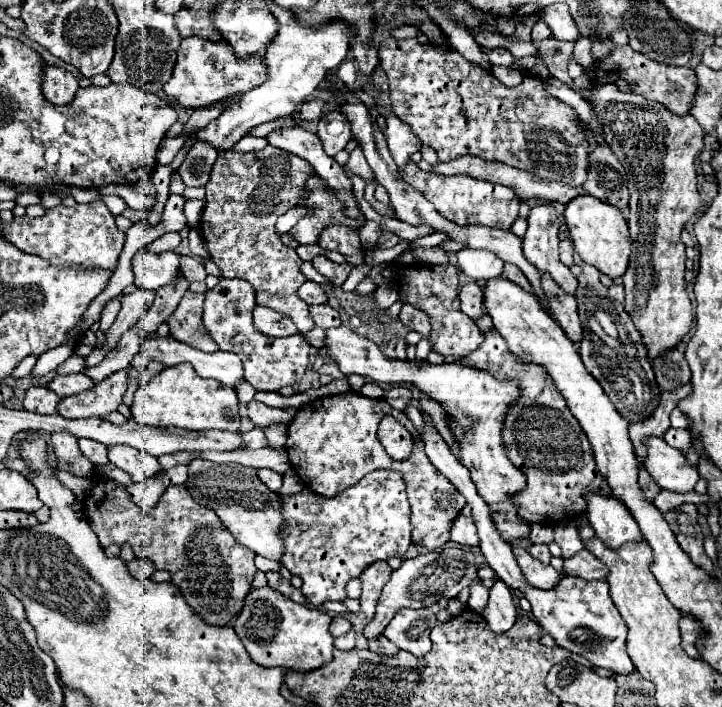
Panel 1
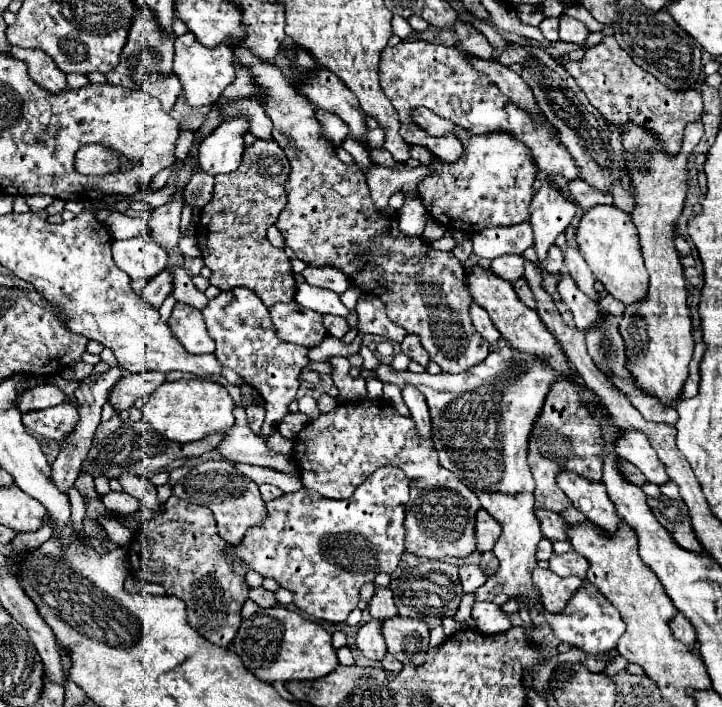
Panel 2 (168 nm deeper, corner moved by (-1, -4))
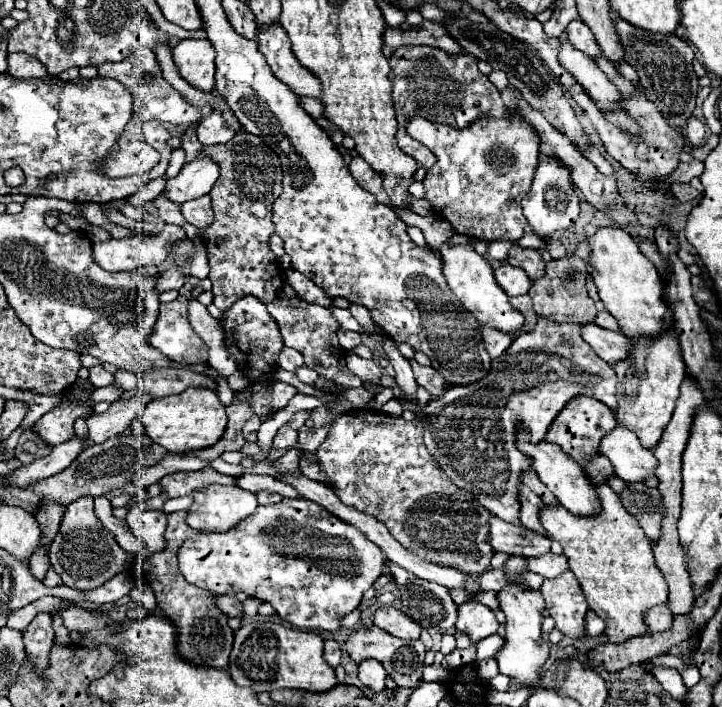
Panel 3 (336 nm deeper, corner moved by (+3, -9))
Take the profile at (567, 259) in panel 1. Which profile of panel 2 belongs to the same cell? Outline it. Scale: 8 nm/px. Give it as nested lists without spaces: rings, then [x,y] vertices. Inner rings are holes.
[[[553,245],[553,247],[549,249],[547,261],[545,261],[545,263],[539,263],[539,267],[541,267],[543,271],[547,271],[547,273],[559,273],[559,271],[565,269],[563,265],[565,265],[565,263],[563,263],[563,249],[557,247],[557,245]]]

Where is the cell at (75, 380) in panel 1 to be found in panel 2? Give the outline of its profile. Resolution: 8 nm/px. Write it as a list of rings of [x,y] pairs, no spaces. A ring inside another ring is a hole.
[[[39,385],[35,389],[29,389],[21,403],[19,403],[19,411],[25,413],[25,411],[31,411],[31,409],[45,409],[45,407],[53,407],[53,405],[59,405],[59,403],[65,403],[67,401],[67,395],[57,387],[57,385]]]

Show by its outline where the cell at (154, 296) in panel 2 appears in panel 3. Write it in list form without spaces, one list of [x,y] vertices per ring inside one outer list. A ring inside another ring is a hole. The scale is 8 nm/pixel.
[[[165,270],[159,278],[157,278],[157,292],[165,292],[165,290],[179,290],[185,284],[185,274],[179,270]]]

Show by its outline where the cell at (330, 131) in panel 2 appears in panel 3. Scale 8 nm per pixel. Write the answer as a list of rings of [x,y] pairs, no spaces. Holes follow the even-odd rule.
[[[299,96],[299,102],[301,102],[301,106],[303,106],[303,110],[305,110],[307,114],[321,118],[321,112],[323,112],[323,108],[321,108],[321,102],[319,102],[317,98],[309,98],[309,96]]]

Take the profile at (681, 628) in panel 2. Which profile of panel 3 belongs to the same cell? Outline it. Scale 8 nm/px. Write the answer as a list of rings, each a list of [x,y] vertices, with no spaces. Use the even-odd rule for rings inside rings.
[[[653,606],[645,610],[645,626],[649,626],[649,632],[663,632],[671,626],[673,614],[667,606]]]

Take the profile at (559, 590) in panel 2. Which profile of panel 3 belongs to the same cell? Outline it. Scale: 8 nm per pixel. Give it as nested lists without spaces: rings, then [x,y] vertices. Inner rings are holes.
[[[571,570],[565,574],[545,580],[541,586],[545,608],[553,616],[555,626],[573,640],[585,638],[585,614],[589,610],[583,590]]]

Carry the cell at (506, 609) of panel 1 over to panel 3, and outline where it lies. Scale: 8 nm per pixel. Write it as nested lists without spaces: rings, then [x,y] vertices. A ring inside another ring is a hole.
[[[465,602],[457,606],[457,622],[455,628],[465,632],[471,638],[471,644],[491,636],[497,632],[499,622],[491,608],[483,606],[481,602]]]

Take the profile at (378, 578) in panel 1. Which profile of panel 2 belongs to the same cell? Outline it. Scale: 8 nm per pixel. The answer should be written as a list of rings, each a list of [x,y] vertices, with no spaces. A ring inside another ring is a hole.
[[[375,587],[375,593],[369,601],[369,613],[373,619],[383,619],[383,621],[397,615],[397,607],[393,603],[389,587]]]

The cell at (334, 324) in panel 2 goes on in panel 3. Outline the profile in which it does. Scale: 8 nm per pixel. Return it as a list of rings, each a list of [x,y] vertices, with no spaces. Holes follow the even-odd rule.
[[[339,330],[337,332],[337,338],[339,338],[339,344],[345,350],[353,350],[353,348],[357,348],[361,344],[361,334],[351,332],[351,330]]]

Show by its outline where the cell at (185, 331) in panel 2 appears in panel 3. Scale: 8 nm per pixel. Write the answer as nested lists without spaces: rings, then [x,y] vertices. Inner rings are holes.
[[[179,296],[177,300],[159,306],[159,318],[149,336],[149,344],[173,362],[205,364],[209,348],[189,324],[187,302],[185,296]]]

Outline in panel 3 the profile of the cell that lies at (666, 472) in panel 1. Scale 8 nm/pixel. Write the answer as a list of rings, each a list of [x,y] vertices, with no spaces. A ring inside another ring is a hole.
[[[617,426],[601,440],[599,454],[607,456],[613,464],[613,472],[617,478],[625,482],[643,482],[647,474],[655,472],[657,458],[651,450],[645,450],[639,438]]]

